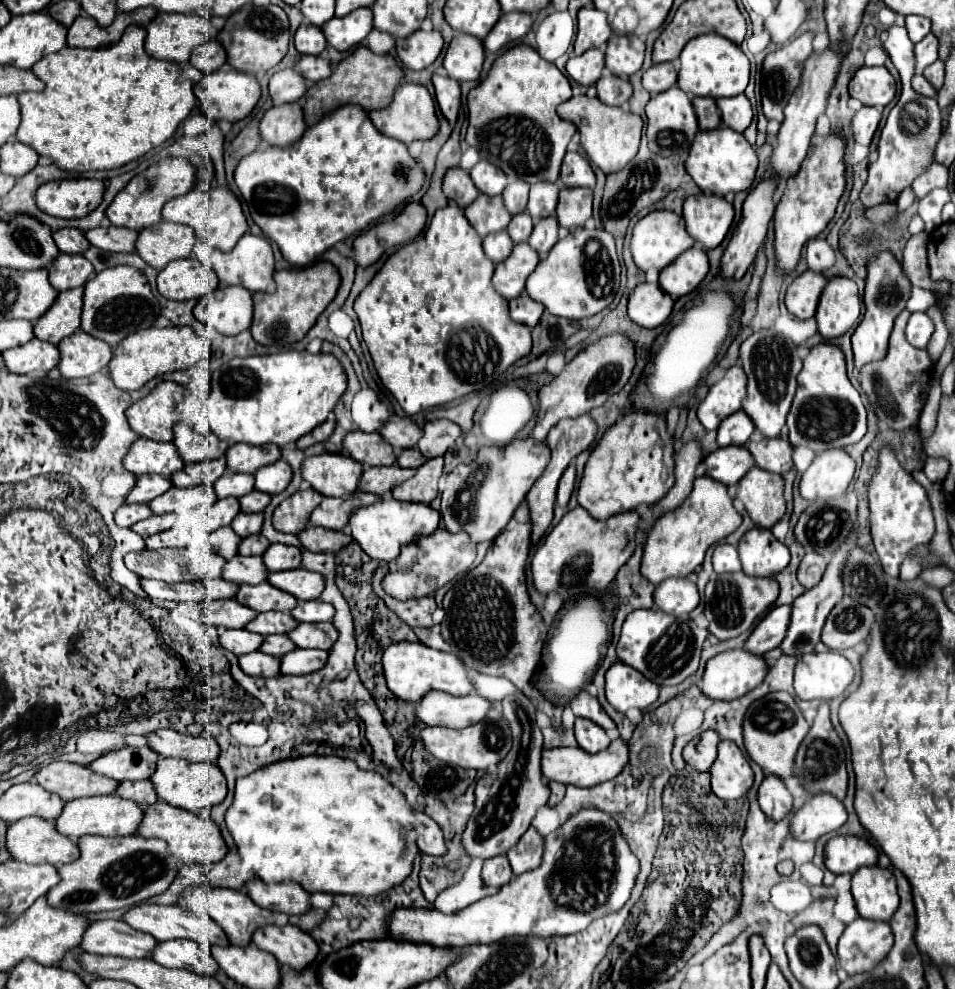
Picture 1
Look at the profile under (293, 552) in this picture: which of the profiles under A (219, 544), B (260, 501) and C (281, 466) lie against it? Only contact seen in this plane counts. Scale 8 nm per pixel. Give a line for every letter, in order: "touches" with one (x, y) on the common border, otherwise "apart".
A: apart
B: apart
C: apart

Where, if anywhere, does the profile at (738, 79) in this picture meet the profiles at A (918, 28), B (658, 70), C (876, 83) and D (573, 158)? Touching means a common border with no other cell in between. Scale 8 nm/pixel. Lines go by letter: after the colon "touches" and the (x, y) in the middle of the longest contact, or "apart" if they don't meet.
A: apart
B: touches (677, 73)
C: apart
D: apart

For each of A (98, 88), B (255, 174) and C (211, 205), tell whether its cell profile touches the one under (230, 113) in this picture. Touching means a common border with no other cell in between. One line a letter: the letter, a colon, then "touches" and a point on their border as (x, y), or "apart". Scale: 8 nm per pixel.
A: touches (194, 95)
B: apart
C: apart

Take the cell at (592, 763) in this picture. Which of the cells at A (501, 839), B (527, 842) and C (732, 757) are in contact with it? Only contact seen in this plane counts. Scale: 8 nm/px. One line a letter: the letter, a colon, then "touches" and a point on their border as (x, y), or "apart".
A: touches (539, 768)
B: apart
C: apart

